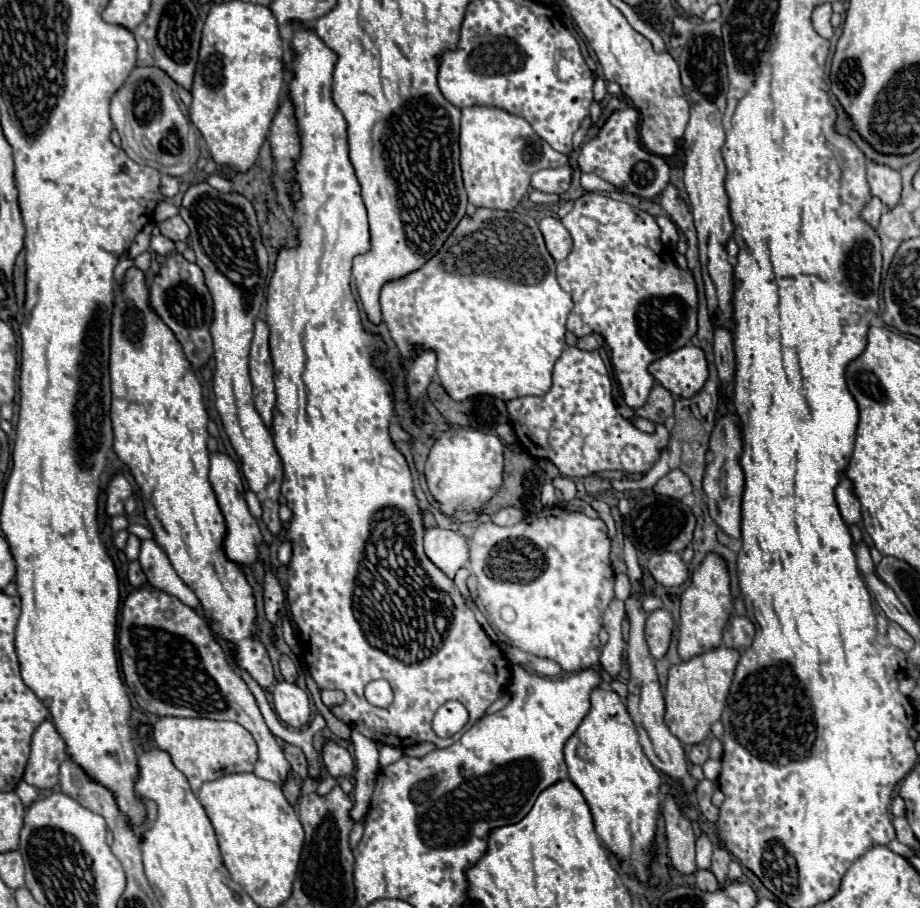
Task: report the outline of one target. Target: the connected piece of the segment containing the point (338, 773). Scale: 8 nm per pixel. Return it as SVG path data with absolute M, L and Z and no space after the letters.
M327 740L323 744L323 764L325 764L327 774L335 776L335 778L349 776L355 770L355 762L353 762L349 750L343 748L343 746L339 746L333 740Z

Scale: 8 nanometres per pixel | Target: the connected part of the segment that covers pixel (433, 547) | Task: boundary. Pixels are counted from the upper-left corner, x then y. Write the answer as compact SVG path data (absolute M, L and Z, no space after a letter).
M431 528L425 532L425 554L437 564L449 578L467 564L469 560L469 546L463 536L453 530Z

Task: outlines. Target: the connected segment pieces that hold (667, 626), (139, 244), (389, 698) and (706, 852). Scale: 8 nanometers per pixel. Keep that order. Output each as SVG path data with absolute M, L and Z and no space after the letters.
M663 608L651 612L647 618L647 624L645 624L645 636L647 636L649 652L655 660L661 660L667 654L671 634L673 634L671 612L663 610Z
M147 224L147 226L137 234L137 238L133 240L133 244L131 244L131 248L129 248L129 256L131 256L131 258L135 258L135 256L139 256L141 252L149 250L151 230L153 230L153 224Z
M373 680L365 686L365 698L379 708L387 708L393 702L393 690L387 680Z
M705 834L697 838L697 868L705 870L711 868L711 854L713 854L713 844Z

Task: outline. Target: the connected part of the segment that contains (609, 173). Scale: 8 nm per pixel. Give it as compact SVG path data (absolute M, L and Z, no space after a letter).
M637 108L615 110L607 118L607 122L601 126L597 136L581 146L577 162L579 162L581 172L597 174L599 178L613 184L623 194L633 194L639 198L655 198L669 184L669 166L661 156L641 146L637 126L639 126Z

